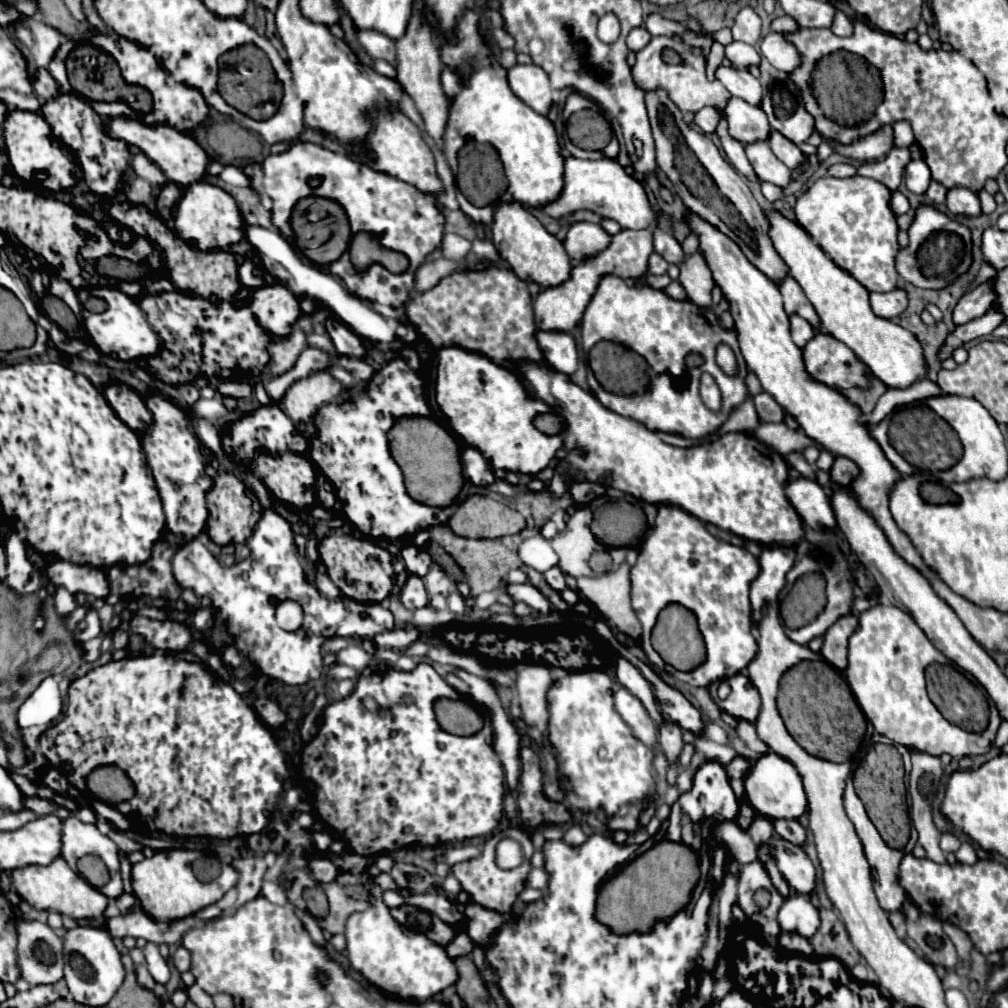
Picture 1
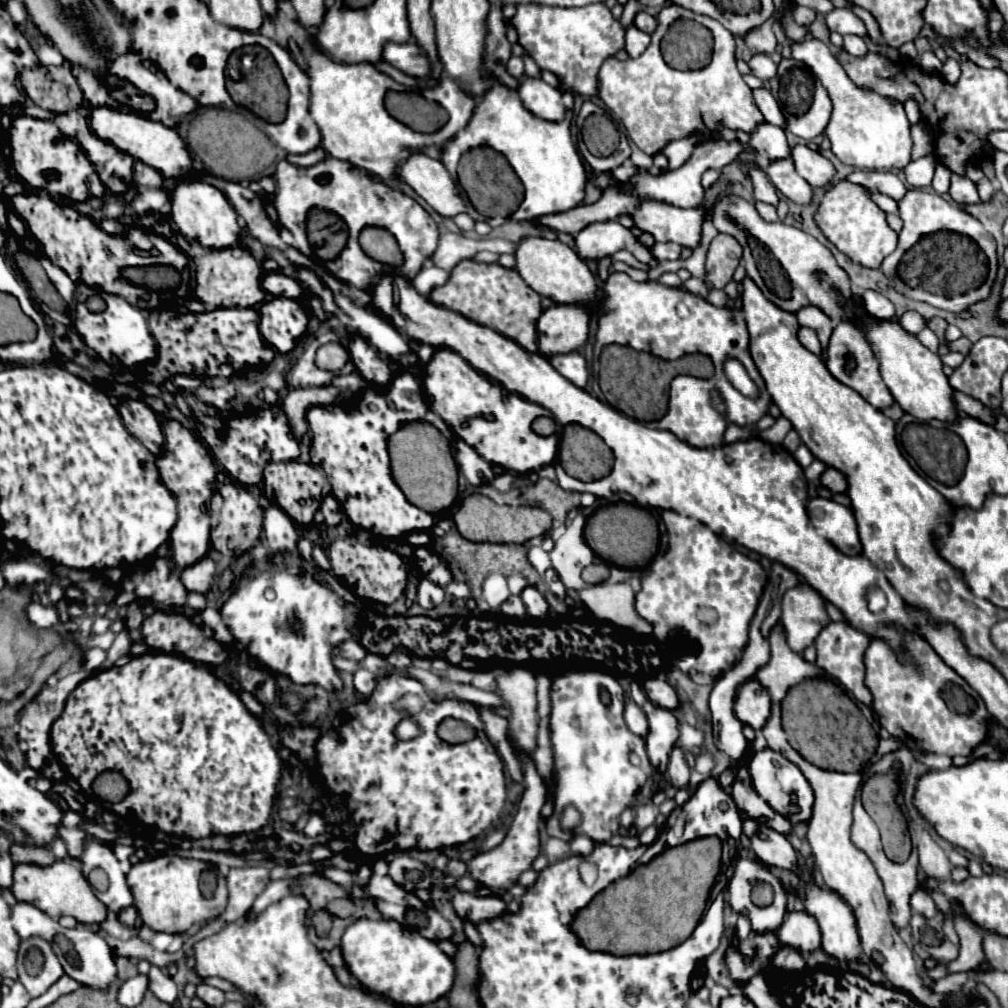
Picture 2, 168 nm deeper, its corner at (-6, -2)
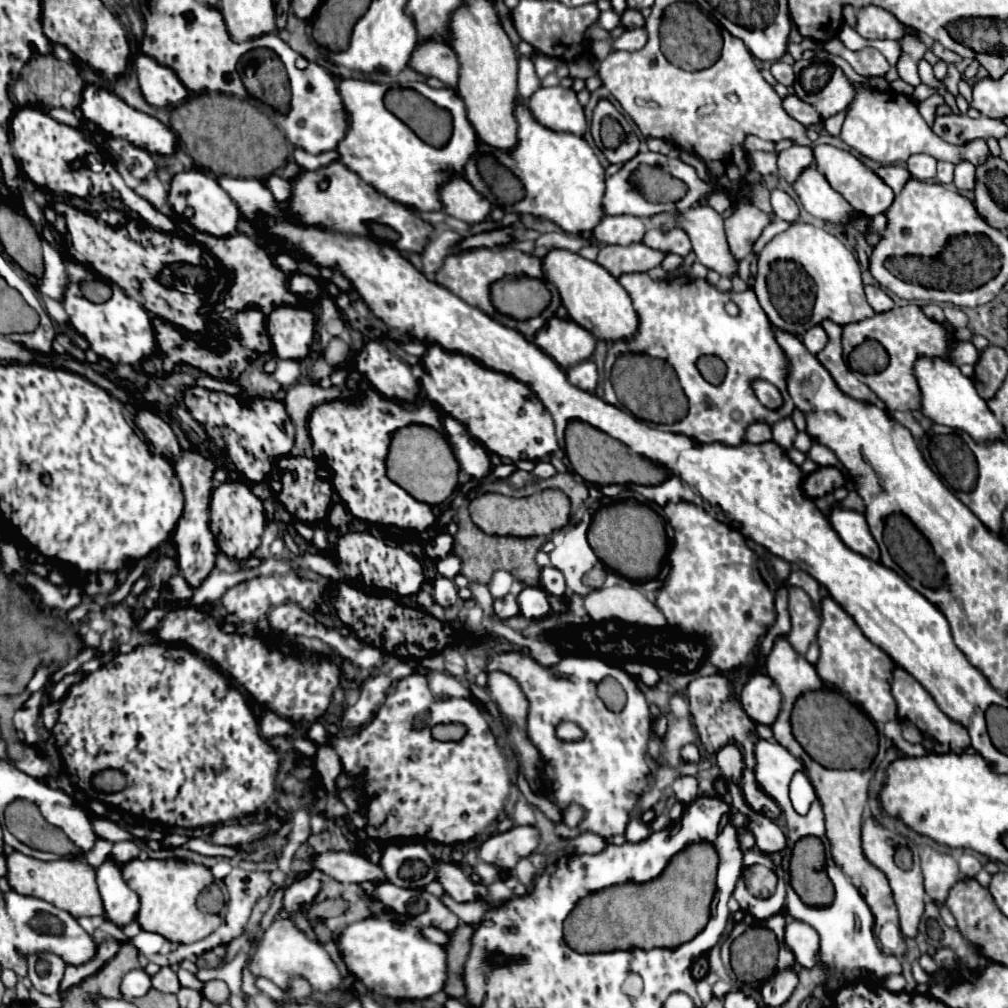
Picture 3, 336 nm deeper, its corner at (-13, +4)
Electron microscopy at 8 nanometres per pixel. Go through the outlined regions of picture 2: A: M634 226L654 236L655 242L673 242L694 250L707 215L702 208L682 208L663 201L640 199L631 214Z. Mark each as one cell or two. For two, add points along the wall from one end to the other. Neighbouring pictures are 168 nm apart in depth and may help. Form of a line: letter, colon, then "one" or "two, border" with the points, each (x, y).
A: one

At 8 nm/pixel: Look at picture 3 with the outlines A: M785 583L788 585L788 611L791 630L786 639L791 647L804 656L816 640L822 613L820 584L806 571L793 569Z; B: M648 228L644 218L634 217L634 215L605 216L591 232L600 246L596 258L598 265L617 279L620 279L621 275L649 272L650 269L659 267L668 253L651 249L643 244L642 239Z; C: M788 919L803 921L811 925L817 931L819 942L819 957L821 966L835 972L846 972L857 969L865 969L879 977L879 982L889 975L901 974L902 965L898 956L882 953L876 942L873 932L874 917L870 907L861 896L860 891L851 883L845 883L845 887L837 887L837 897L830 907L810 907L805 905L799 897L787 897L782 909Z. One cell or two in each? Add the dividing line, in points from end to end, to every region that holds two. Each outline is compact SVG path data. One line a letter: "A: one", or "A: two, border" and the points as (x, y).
A: two, border (788, 586), (798, 586), (809, 597), (813, 606), (819, 610)
B: two, border (641, 242), (602, 244), (600, 246)
C: one

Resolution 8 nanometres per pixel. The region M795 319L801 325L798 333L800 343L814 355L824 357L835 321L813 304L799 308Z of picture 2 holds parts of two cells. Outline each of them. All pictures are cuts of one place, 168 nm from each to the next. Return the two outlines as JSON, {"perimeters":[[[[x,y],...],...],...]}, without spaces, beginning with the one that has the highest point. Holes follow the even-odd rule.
{"perimeters":[[[[807,304],[799,308],[795,313],[795,319],[803,327],[808,327],[816,331],[820,344],[825,351],[832,334],[835,321],[826,315],[825,311],[813,304]]],[[[801,326],[798,333],[799,341],[808,349],[808,351],[818,355],[818,357],[824,357],[824,350],[820,344],[820,340],[816,335],[814,329]]]]}

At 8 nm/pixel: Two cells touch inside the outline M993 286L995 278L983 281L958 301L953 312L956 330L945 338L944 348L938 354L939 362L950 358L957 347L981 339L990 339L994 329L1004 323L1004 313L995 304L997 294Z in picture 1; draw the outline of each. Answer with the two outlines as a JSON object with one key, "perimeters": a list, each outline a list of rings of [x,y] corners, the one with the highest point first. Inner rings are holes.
{"perimeters":[[[[995,278],[983,281],[961,297],[953,312],[953,320],[957,326],[978,319],[988,312],[997,299],[993,286]]],[[[992,304],[992,307],[982,317],[972,319],[972,321],[964,323],[964,325],[956,326],[956,330],[953,330],[953,333],[949,333],[949,336],[945,338],[944,348],[938,354],[939,362],[950,358],[952,351],[957,349],[957,347],[961,347],[967,343],[974,343],[974,341],[981,339],[990,339],[991,333],[996,327],[1002,325],[1004,320],[1004,313],[1001,312],[997,304]]]]}

